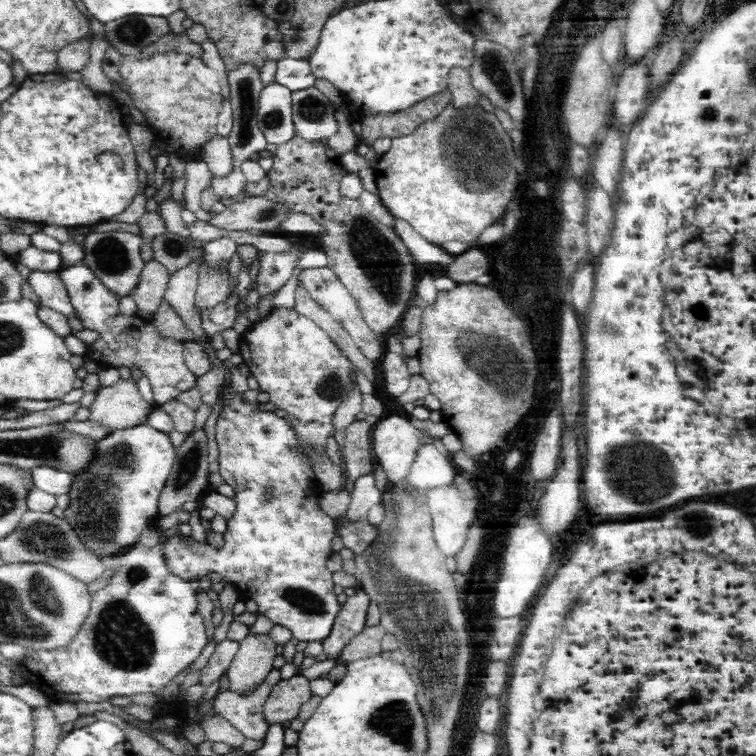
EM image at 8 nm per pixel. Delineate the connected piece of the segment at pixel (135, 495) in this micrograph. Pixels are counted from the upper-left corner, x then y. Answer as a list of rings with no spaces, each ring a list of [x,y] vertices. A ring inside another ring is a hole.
[[[148,423],[115,431],[109,438],[99,441],[97,460],[90,466],[88,473],[74,480],[72,490],[68,494],[70,504],[64,510],[64,520],[76,528],[80,537],[90,547],[94,547],[100,555],[104,555],[108,559],[116,553],[134,546],[139,541],[142,530],[154,520],[159,519],[157,500],[168,475],[172,472],[175,459],[176,449],[170,442],[169,434],[149,426]]]

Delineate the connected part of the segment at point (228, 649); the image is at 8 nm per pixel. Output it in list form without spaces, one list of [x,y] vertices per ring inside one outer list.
[[[228,638],[219,642],[209,658],[208,665],[199,673],[198,686],[206,690],[214,682],[218,682],[222,674],[228,670],[228,666],[232,664],[234,656],[238,654],[238,648],[240,644]]]

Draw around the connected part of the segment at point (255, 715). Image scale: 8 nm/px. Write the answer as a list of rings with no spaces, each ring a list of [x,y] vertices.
[[[273,669],[250,697],[239,696],[230,689],[220,690],[214,697],[213,706],[242,736],[262,740],[270,725],[266,722],[264,708],[281,680],[280,669]]]

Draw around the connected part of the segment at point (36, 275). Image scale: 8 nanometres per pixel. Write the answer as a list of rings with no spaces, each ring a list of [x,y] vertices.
[[[35,270],[30,274],[27,282],[34,289],[41,305],[46,305],[68,318],[77,318],[83,322],[82,315],[72,305],[68,290],[59,277],[59,273]]]

